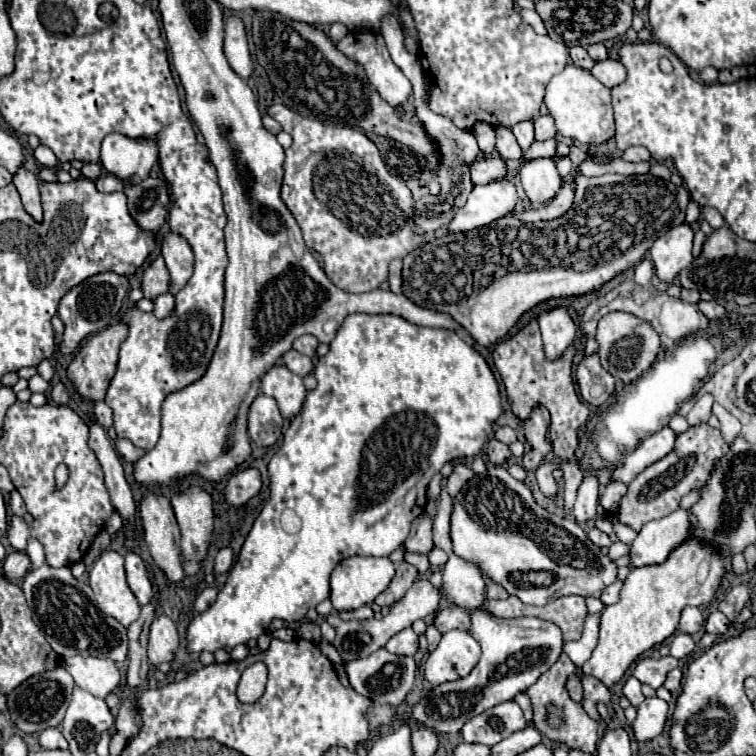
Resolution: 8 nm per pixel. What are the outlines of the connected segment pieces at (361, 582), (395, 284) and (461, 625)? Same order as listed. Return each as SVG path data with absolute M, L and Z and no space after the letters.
M347 557L331 573L331 603L333 609L357 609L361 605L371 605L379 593L387 589L391 577L395 575L395 563L389 557Z
M395 259L395 261L391 261L391 265L389 265L389 289L393 291L393 293L401 293L401 261L399 259Z
M449 605L445 609L441 609L437 615L435 615L435 623L439 633L447 633L451 629L463 629L463 631L469 631L469 617L467 617L467 611L465 609L459 609L457 605Z

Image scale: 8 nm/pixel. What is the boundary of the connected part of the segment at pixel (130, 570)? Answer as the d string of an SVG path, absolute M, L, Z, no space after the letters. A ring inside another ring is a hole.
M127 553L125 555L125 571L127 571L127 583L133 591L133 595L137 597L137 601L141 605L147 605L153 597L153 591L151 591L151 581L147 577L147 569L145 569L141 555Z

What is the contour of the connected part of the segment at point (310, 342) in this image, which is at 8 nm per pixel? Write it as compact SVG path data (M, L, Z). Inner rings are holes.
M303 335L303 337L297 337L297 339L295 339L293 349L299 351L299 353L303 353L303 355L307 355L307 357L313 357L317 345L319 345L319 341L317 341L315 337L311 337L311 335Z

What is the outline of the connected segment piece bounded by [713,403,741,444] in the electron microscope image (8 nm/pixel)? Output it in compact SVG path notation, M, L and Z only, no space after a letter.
M715 403L713 405L713 415L717 415L717 419L721 421L721 433L723 433L723 439L728 444L731 444L731 441L739 435L739 431L741 431L741 423L731 415L731 413L727 413L719 403Z

